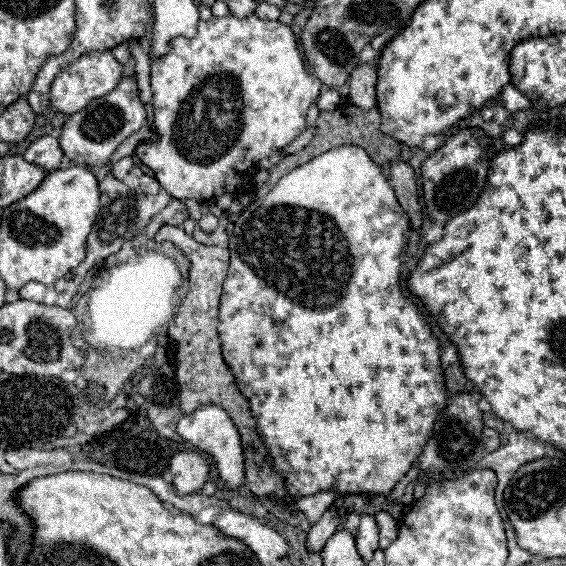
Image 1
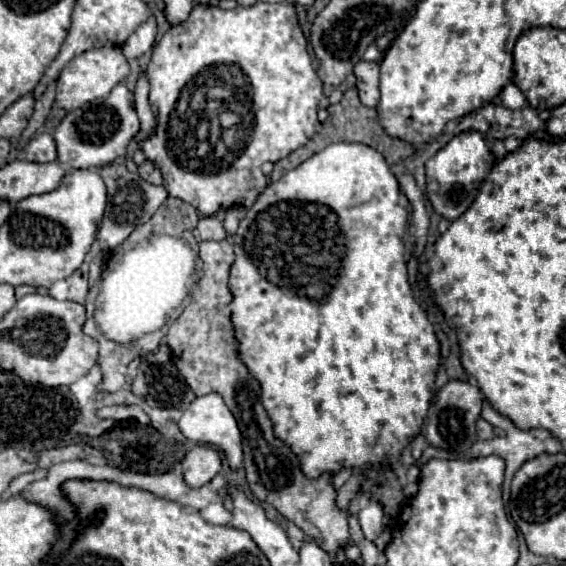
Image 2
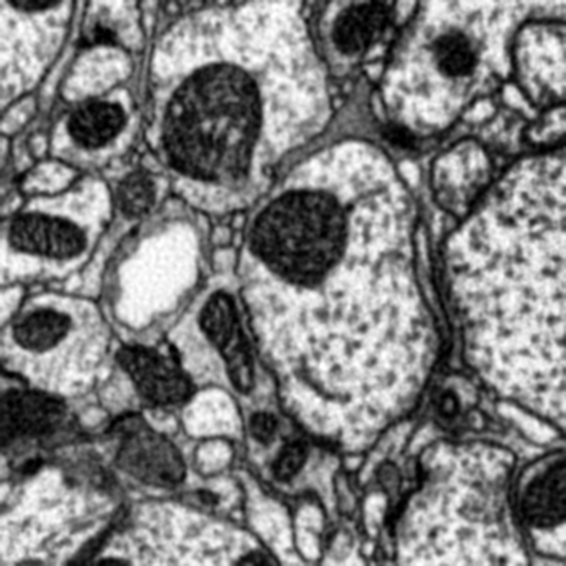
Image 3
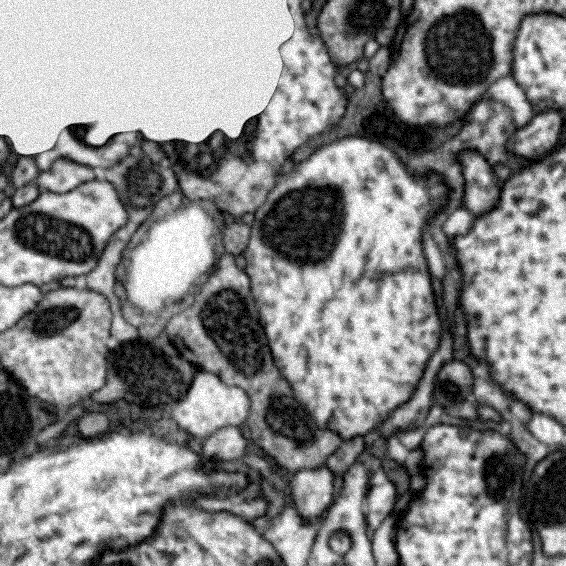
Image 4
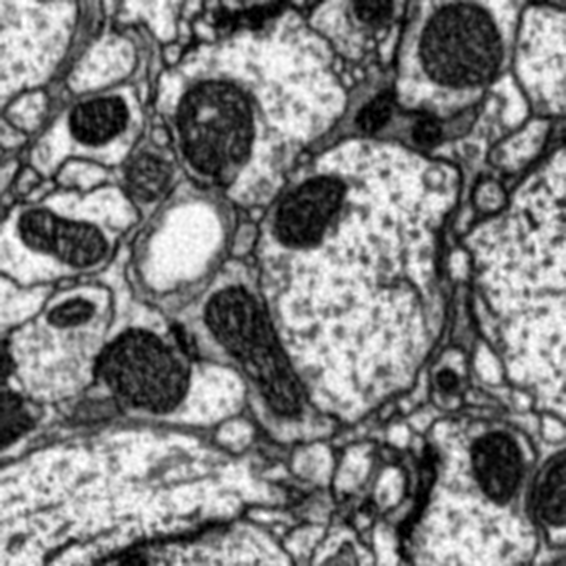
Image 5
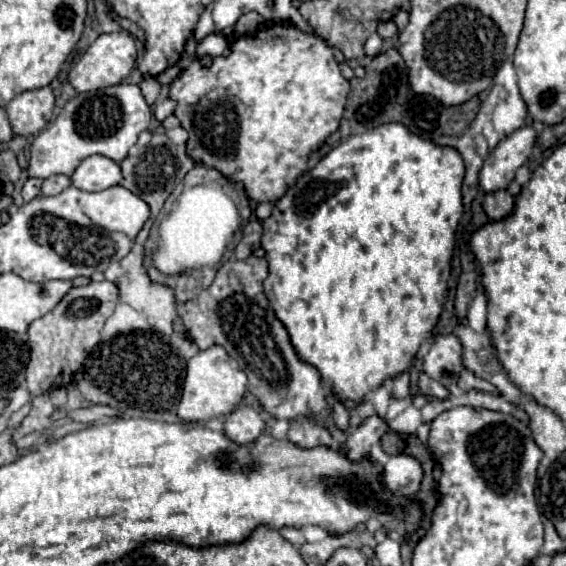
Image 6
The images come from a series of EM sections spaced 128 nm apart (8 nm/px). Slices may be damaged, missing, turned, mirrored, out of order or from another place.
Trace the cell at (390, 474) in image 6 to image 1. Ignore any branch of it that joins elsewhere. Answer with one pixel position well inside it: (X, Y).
(367, 542)

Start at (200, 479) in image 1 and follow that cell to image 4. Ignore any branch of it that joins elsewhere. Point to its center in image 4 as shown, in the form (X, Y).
(228, 444)

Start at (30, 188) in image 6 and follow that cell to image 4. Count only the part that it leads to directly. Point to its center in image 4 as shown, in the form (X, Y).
(26, 172)

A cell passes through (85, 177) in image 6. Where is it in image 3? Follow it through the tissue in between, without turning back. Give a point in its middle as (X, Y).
(50, 177)

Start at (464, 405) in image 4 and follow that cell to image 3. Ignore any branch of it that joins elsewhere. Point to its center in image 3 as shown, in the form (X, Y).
(478, 422)

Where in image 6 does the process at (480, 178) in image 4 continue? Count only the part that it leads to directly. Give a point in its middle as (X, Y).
(500, 205)

